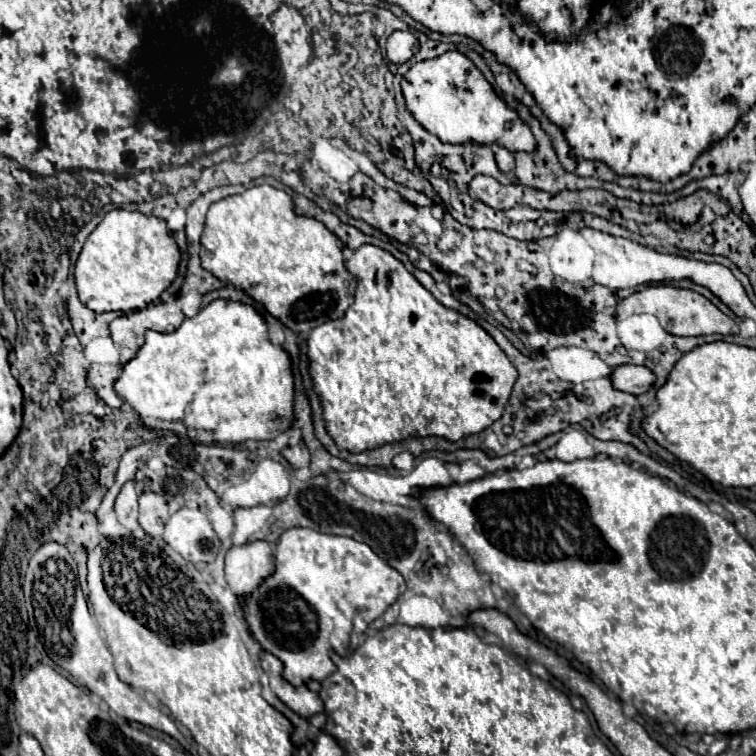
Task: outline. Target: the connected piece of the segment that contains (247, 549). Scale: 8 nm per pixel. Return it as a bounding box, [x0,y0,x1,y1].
[225,541,275,617]

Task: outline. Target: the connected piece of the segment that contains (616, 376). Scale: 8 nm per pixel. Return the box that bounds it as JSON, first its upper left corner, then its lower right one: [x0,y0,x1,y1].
[609,365,655,395]

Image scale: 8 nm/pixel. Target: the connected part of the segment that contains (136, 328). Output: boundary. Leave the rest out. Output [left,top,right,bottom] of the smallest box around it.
[109,303,185,365]

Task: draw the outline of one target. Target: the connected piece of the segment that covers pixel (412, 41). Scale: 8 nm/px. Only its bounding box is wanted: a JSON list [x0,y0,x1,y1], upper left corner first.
[387,31,419,65]

